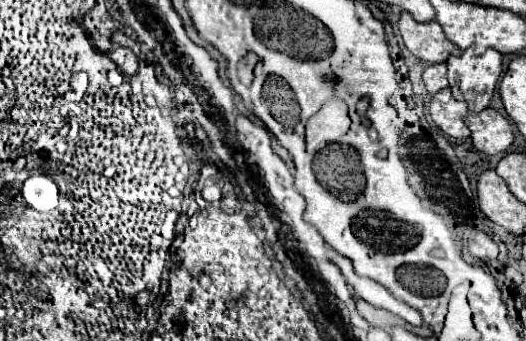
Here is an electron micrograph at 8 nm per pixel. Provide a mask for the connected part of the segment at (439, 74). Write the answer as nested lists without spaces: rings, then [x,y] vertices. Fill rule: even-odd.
[[[442,63],[442,65],[430,65],[430,67],[426,67],[426,71],[424,71],[424,85],[426,85],[426,89],[428,89],[428,93],[438,93],[438,91],[442,91],[442,89],[446,89],[448,87],[448,79],[446,79],[446,65]]]

